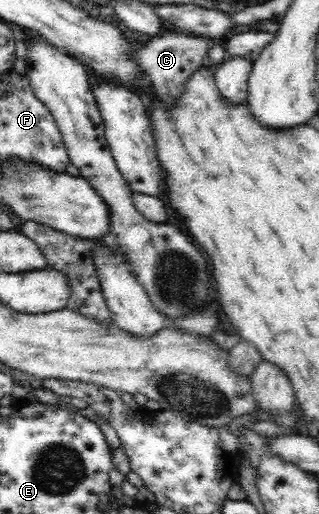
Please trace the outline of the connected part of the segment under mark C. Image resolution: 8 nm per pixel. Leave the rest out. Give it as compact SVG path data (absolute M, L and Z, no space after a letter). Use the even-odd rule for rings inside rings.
M173 29L166 30L160 36L152 37L144 48L136 50L136 63L142 69L142 73L152 82L152 88L156 96L165 104L170 104L180 92L184 90L184 82L198 66L202 66L202 60L208 55L210 46L205 37L197 37L189 33L176 32Z

